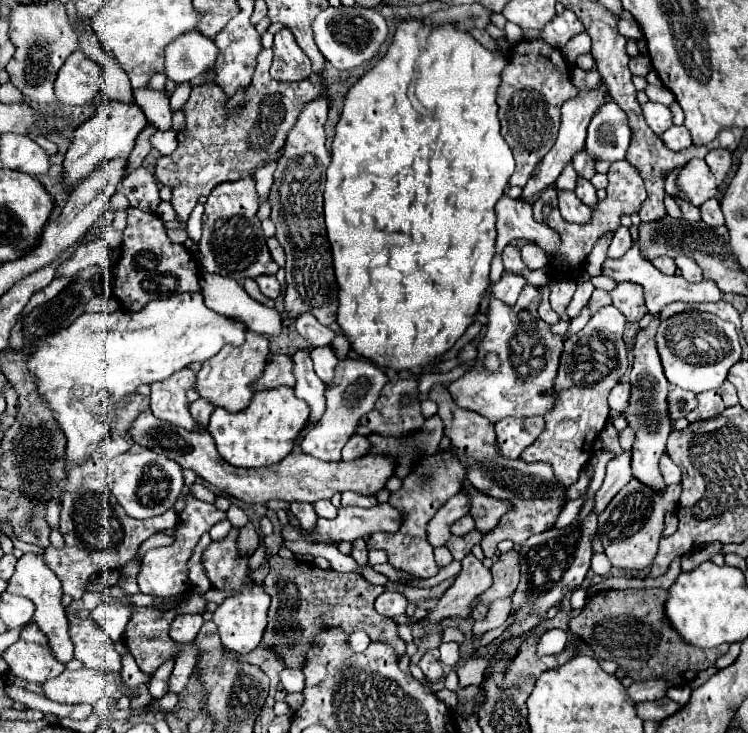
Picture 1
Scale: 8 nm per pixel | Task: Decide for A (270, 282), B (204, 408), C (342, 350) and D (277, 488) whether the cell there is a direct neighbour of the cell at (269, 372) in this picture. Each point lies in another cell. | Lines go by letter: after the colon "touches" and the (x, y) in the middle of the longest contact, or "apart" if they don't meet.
A: apart
B: apart
C: apart
D: apart

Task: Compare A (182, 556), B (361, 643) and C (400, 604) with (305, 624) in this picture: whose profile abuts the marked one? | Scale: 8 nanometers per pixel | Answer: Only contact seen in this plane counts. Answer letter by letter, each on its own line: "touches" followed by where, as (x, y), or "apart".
A: apart
B: touches (365, 632)
C: touches (378, 612)

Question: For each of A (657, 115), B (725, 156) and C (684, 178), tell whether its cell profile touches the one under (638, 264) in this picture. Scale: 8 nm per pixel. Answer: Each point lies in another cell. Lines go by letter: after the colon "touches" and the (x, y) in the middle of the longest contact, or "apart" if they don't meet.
A: apart
B: apart
C: apart

